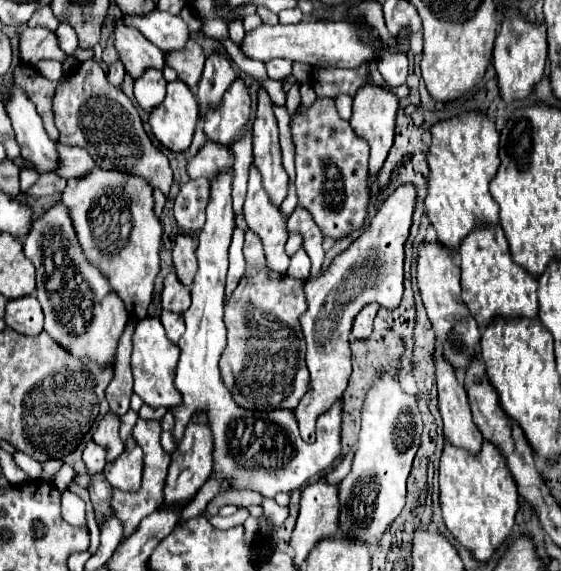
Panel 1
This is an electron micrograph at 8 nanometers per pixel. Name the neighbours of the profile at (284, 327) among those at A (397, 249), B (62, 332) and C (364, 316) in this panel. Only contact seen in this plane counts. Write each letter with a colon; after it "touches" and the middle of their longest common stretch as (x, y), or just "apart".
A: touches (304, 343)
B: apart
C: apart

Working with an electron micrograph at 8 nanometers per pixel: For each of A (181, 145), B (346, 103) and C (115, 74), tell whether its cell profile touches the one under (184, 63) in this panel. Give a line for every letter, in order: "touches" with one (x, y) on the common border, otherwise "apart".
A: touches (186, 84)
B: apart
C: apart

